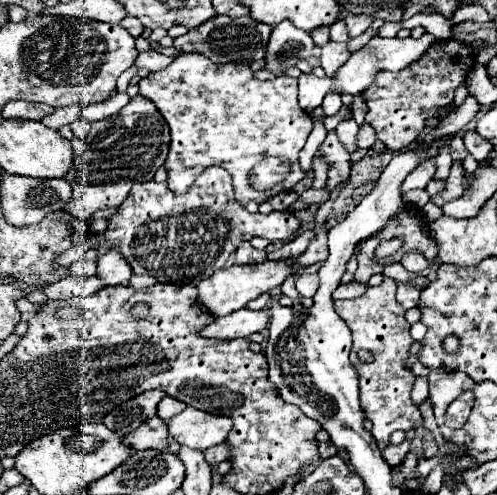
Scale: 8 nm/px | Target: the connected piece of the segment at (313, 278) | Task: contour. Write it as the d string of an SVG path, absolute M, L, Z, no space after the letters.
M316 274L296 276L296 290L300 292L300 296L314 296L314 292L318 290L318 276Z

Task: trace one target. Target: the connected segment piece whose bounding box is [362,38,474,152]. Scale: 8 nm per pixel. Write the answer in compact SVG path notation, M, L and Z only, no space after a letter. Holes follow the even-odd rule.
M436 40L420 60L412 62L398 74L378 72L374 82L364 90L364 100L368 106L366 124L376 130L378 140L382 140L388 150L400 152L410 146L428 118L436 118L438 110L454 100L456 88L466 80L474 68L472 46L456 40ZM384 98L384 102L380 100Z

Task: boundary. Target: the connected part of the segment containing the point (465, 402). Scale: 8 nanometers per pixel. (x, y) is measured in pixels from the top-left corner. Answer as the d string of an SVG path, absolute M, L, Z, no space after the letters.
M464 392L462 396L458 396L458 398L450 404L450 408L448 408L446 416L444 416L446 426L450 426L450 428L462 428L462 426L466 424L468 416L470 416L472 402L474 402L474 394L472 394L472 392Z

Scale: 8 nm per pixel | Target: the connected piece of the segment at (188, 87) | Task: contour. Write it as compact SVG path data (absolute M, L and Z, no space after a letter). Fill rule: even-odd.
M180 54L168 68L158 70L158 72L152 72L152 74L148 74L146 78L142 78L138 86L140 86L140 94L146 96L146 98L150 98L150 100L158 106L158 110L162 112L162 116L166 118L166 122L168 122L168 126L170 126L172 142L170 142L170 154L168 154L168 158L166 158L164 168L166 168L166 172L168 172L168 180L166 180L166 182L168 182L168 188L170 188L174 194L188 192L190 186L194 184L194 180L196 180L196 178L202 174L202 170L208 168L208 166L222 166L226 172L230 172L230 176L232 176L232 186L234 186L234 192L236 192L236 200L238 200L240 204L248 204L250 200L262 204L262 202L270 200L274 194L280 194L280 192L284 192L284 190L292 190L298 182L302 182L302 180L306 178L306 172L304 172L304 170L300 168L300 164L298 164L298 154L292 154L292 152L300 152L300 150L304 148L306 138L308 138L308 134L312 132L312 118L310 118L308 112L304 112L304 110L300 108L300 104L298 104L298 80L296 80L296 78L278 76L278 78L272 80L272 82L262 82L262 80L256 80L256 78L254 78L254 72L250 70L248 64L214 64L212 60L208 60L208 58L202 56L202 54ZM290 154L292 154L292 174L290 174L290 178L286 178L286 182L282 182L282 184L278 184L278 186L274 186L274 188L270 188L270 190L266 190L266 192L256 192L254 188L250 188L248 178L250 178L250 170L252 170L254 164L258 164L260 160L264 160L264 158L268 158L268 156L290 156Z

